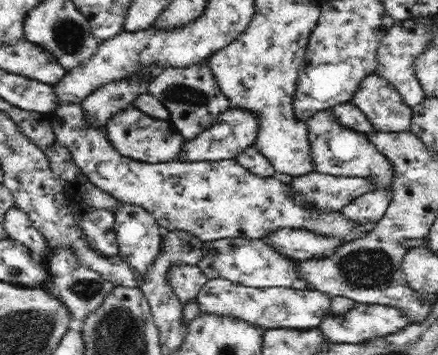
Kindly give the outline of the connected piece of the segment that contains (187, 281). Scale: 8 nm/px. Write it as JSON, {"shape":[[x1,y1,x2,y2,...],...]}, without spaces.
{"shape":[[172,262,165,275,168,285,178,295,182,304,195,299,209,280,198,264]]}

